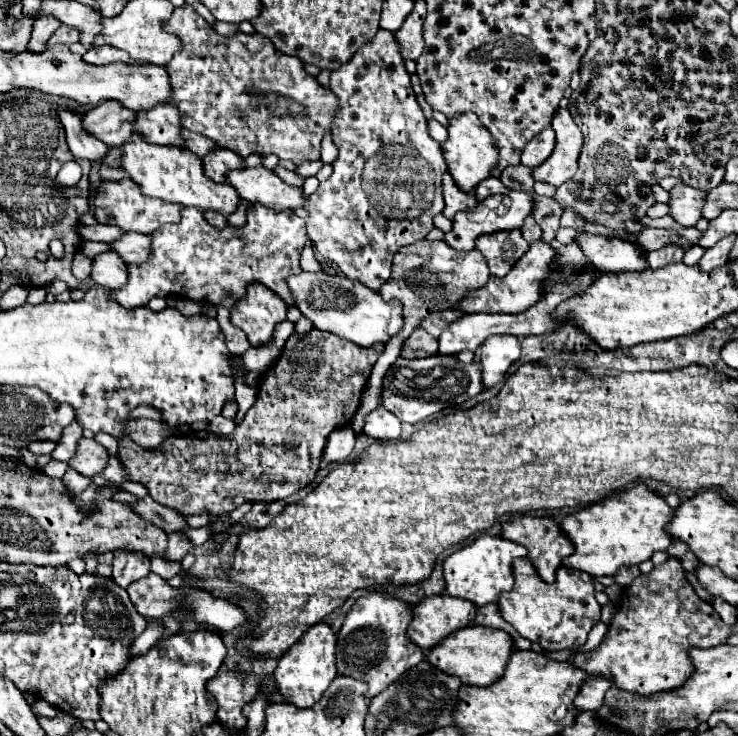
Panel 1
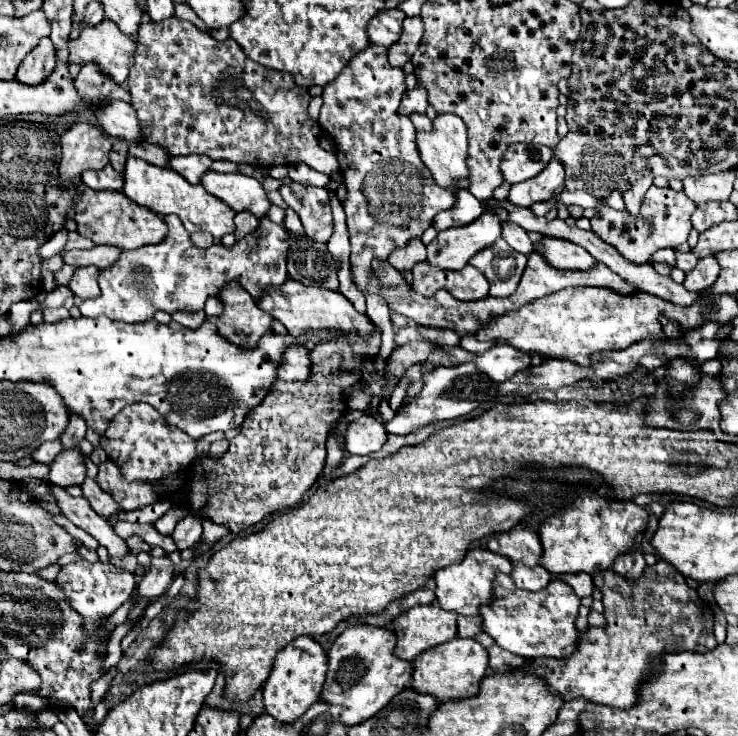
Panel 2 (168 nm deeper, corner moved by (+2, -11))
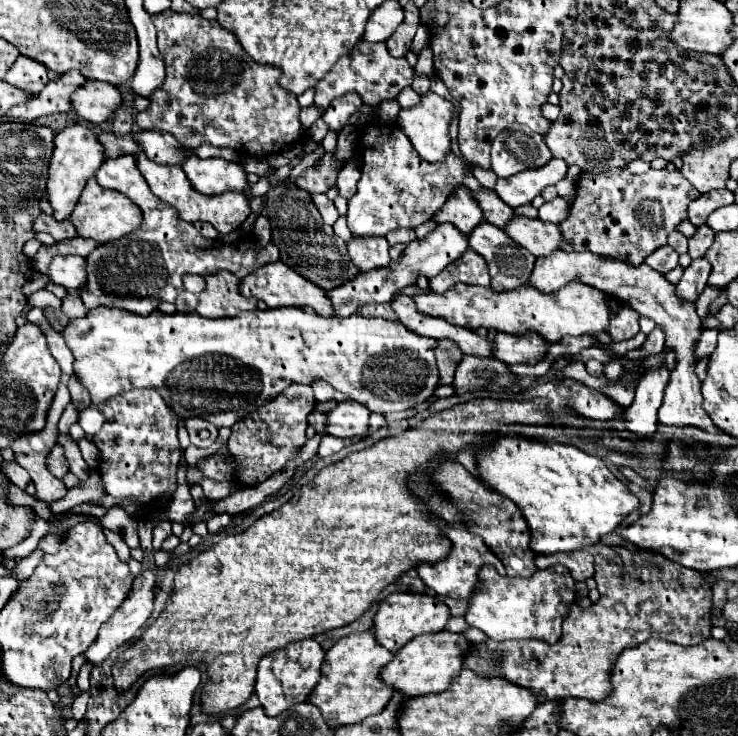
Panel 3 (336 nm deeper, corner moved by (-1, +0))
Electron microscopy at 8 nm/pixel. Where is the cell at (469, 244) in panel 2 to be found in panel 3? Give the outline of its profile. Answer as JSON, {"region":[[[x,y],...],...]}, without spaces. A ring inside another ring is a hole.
{"region":[[[441,223],[437,225],[427,237],[423,239],[415,239],[411,241],[405,251],[403,251],[403,259],[399,263],[391,261],[389,267],[383,269],[373,269],[369,273],[359,273],[357,277],[353,277],[351,281],[347,281],[345,285],[341,285],[339,289],[329,291],[327,295],[331,297],[331,303],[335,305],[335,315],[339,317],[349,317],[353,313],[357,313],[359,307],[367,305],[367,303],[387,303],[391,301],[393,293],[397,293],[399,289],[413,285],[417,275],[425,275],[425,277],[435,277],[439,271],[443,271],[447,265],[451,265],[453,261],[457,261],[465,251],[469,249],[469,235],[461,233],[455,225],[449,223]]]}

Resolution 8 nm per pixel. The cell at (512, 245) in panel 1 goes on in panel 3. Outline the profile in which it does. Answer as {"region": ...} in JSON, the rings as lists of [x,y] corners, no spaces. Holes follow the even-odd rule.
{"region":[[[481,221],[473,231],[471,231],[471,241],[469,247],[473,251],[477,251],[489,267],[489,275],[491,275],[491,289],[495,291],[511,291],[517,289],[519,285],[527,283],[527,277],[531,275],[533,263],[535,263],[535,255],[531,255],[527,249],[523,249],[519,243],[515,243],[503,229],[495,227],[495,225],[487,225],[485,221]]]}

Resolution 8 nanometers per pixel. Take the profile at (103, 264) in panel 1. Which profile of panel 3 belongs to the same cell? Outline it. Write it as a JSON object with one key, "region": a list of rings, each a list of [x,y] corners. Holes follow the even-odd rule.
{"region":[[[59,255],[49,267],[49,277],[53,283],[59,283],[67,289],[81,289],[87,281],[87,261],[85,257],[77,255]]]}

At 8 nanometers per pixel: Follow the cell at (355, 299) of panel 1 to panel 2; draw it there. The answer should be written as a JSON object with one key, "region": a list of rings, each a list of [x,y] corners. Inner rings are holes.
{"region":[[[286,280],[280,288],[266,288],[264,296],[256,300],[258,308],[262,308],[264,312],[268,312],[272,318],[280,320],[286,330],[290,334],[302,334],[310,328],[314,328],[316,332],[324,334],[330,328],[340,328],[344,334],[348,334],[352,328],[356,328],[362,336],[368,336],[374,330],[374,324],[370,322],[368,316],[360,314],[354,310],[354,306],[338,292],[326,290],[326,288],[308,288],[296,280]],[[342,302],[344,302],[344,310],[342,310]]]}

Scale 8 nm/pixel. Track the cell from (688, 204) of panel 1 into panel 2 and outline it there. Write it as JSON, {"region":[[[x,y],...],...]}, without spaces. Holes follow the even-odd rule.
{"region":[[[650,186],[642,200],[642,208],[638,216],[632,216],[628,210],[614,210],[610,206],[600,204],[596,206],[596,216],[590,218],[590,224],[592,224],[592,232],[600,236],[606,244],[614,246],[626,260],[634,264],[648,264],[656,250],[676,248],[678,244],[686,242],[692,230],[690,216],[694,208],[696,204],[692,204],[692,200],[688,200],[688,196],[684,196],[682,190],[676,192],[672,188]]]}

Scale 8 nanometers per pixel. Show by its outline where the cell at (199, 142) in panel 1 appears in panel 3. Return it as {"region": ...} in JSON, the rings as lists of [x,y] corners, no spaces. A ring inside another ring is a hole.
{"region":[[[101,133],[99,139],[103,141],[105,145],[105,157],[111,157],[111,159],[117,159],[121,155],[135,155],[139,153],[139,143],[133,139],[133,135],[123,135],[123,137],[115,137],[113,133]]]}

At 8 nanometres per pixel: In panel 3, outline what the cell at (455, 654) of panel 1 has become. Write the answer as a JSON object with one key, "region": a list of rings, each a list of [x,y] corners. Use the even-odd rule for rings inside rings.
{"region":[[[439,631],[431,635],[419,635],[411,639],[403,649],[397,651],[395,659],[383,667],[381,679],[391,683],[393,689],[405,693],[407,697],[421,697],[429,693],[441,693],[449,689],[453,677],[457,677],[463,669],[463,661],[471,653],[471,643],[461,633]]]}

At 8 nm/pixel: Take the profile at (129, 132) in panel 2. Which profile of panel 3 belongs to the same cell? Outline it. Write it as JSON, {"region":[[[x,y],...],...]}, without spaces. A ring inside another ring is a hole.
{"region":[[[87,81],[71,95],[73,109],[91,123],[103,123],[115,115],[115,109],[123,105],[123,93],[119,87],[103,81]]]}

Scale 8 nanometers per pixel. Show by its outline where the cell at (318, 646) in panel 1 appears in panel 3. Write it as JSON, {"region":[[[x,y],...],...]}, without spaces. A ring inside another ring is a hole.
{"region":[[[301,639],[295,641],[283,649],[277,649],[275,653],[269,653],[261,659],[259,671],[257,671],[257,685],[255,693],[271,717],[287,711],[299,701],[307,701],[313,687],[319,683],[321,677],[321,663],[323,663],[325,651],[315,639]]]}

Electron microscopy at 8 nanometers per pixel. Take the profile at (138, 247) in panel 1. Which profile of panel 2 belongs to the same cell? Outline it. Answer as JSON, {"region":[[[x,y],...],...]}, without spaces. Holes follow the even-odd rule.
{"region":[[[94,246],[90,250],[70,250],[62,254],[64,264],[70,266],[96,266],[96,268],[110,268],[122,250],[110,246]]]}

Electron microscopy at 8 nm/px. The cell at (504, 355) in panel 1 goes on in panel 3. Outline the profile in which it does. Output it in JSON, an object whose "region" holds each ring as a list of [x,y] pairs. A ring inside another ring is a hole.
{"region":[[[497,333],[493,339],[493,357],[509,365],[535,365],[545,353],[547,343],[541,337],[535,337],[535,333],[531,333],[531,337],[507,337],[505,333]]]}

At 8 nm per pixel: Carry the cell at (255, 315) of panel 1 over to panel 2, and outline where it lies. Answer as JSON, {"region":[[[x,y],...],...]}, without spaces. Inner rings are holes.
{"region":[[[240,284],[224,286],[218,298],[224,304],[224,312],[208,318],[218,326],[218,334],[240,348],[256,346],[260,336],[270,330],[272,318],[256,306],[254,298]]]}

